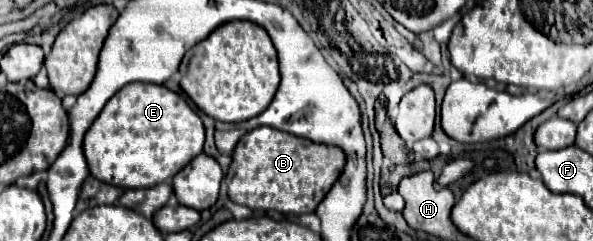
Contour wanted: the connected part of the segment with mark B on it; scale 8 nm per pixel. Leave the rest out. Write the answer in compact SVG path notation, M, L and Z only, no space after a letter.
M268 126L244 134L232 154L232 164L224 176L228 198L250 210L276 210L280 214L302 216L314 212L326 190L332 188L344 168L346 156L338 146L316 144Z

